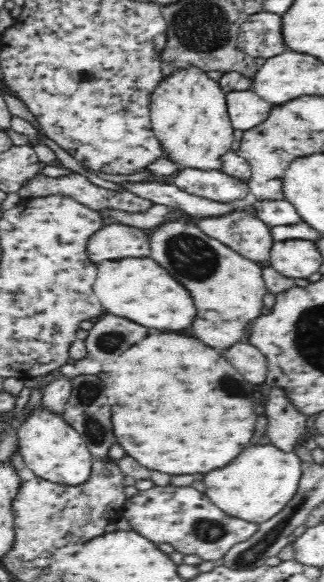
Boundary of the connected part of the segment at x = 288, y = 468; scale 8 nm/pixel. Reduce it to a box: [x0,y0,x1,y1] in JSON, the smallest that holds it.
[204,443,303,525]

